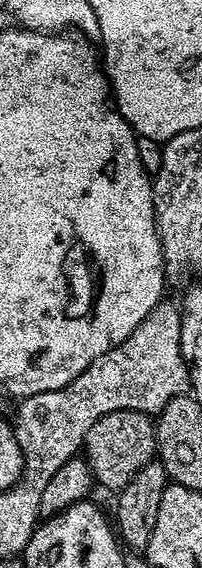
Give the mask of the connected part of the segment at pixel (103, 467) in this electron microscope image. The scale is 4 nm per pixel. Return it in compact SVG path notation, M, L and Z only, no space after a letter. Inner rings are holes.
M125 409L112 411L96 423L92 423L92 431L88 431L84 446L84 456L94 472L94 480L106 489L120 491L148 462L155 460L158 449L157 431L151 414Z

